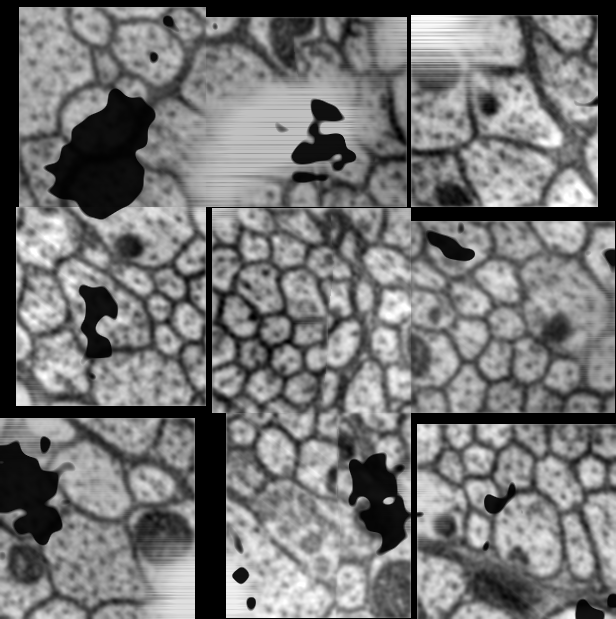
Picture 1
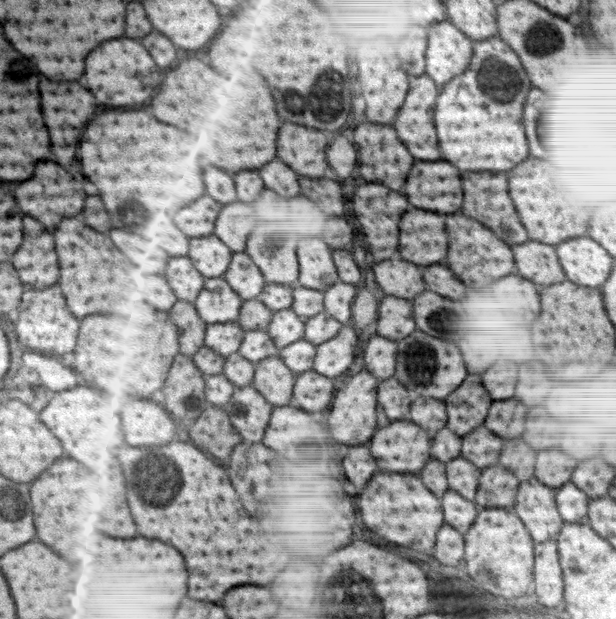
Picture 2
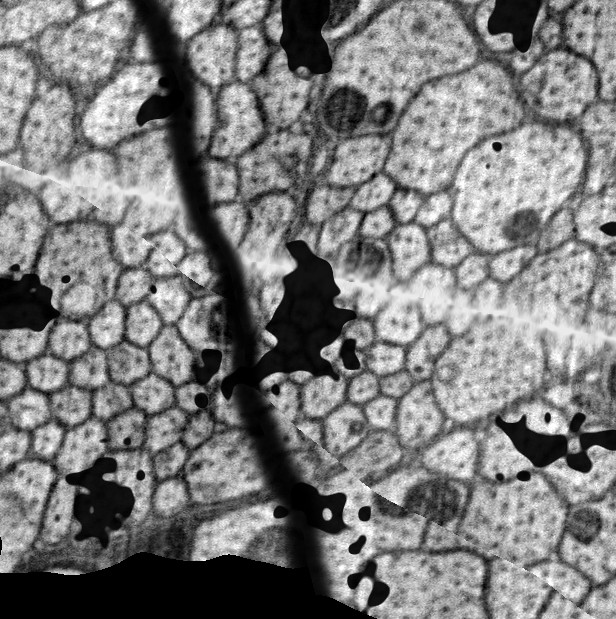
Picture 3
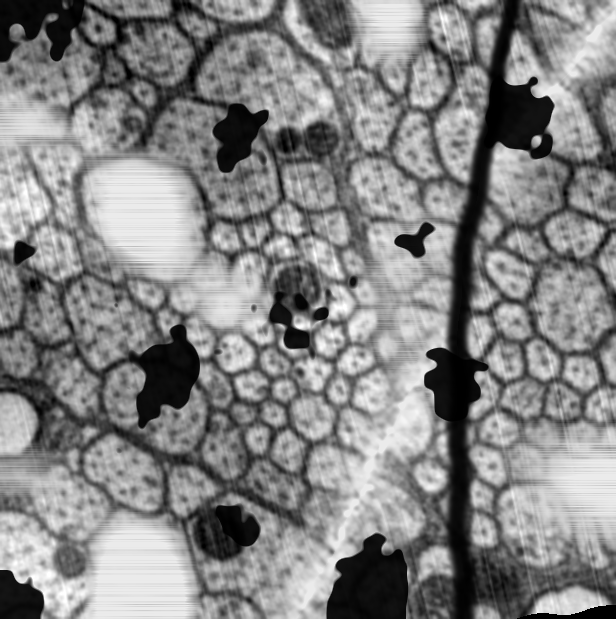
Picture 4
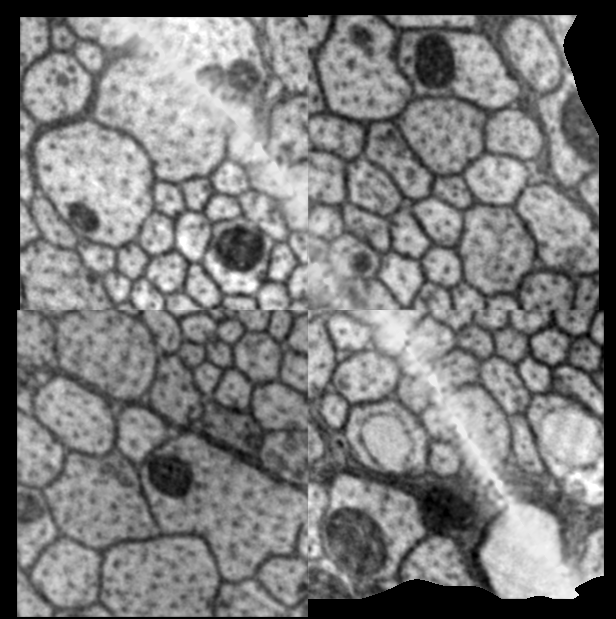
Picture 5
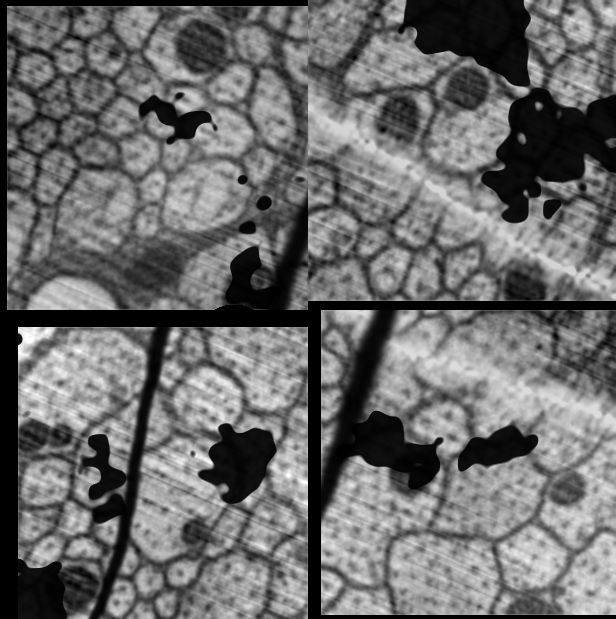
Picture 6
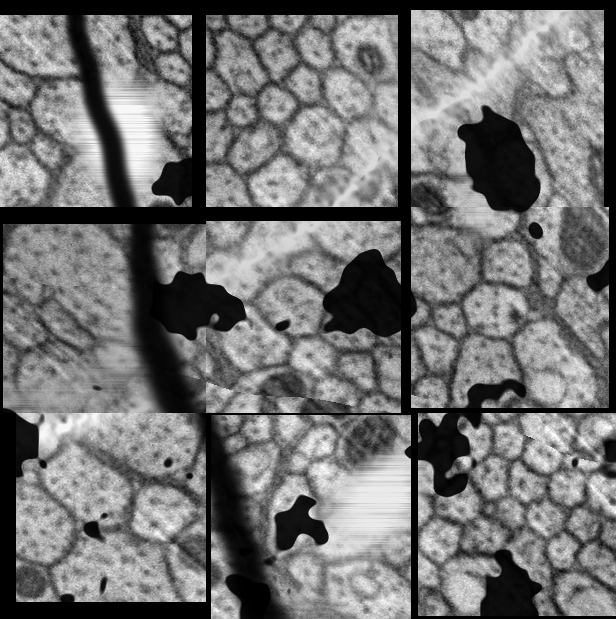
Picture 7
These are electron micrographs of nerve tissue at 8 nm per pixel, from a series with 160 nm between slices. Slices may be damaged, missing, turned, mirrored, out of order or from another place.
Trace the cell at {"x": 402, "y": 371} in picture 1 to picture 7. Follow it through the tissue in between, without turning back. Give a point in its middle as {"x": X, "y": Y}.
{"x": 332, "y": 485}

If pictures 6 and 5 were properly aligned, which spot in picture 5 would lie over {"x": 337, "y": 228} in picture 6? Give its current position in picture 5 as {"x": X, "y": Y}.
{"x": 486, "y": 177}

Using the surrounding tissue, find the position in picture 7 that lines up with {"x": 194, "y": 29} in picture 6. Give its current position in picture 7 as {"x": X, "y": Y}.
{"x": 381, "y": 426}

